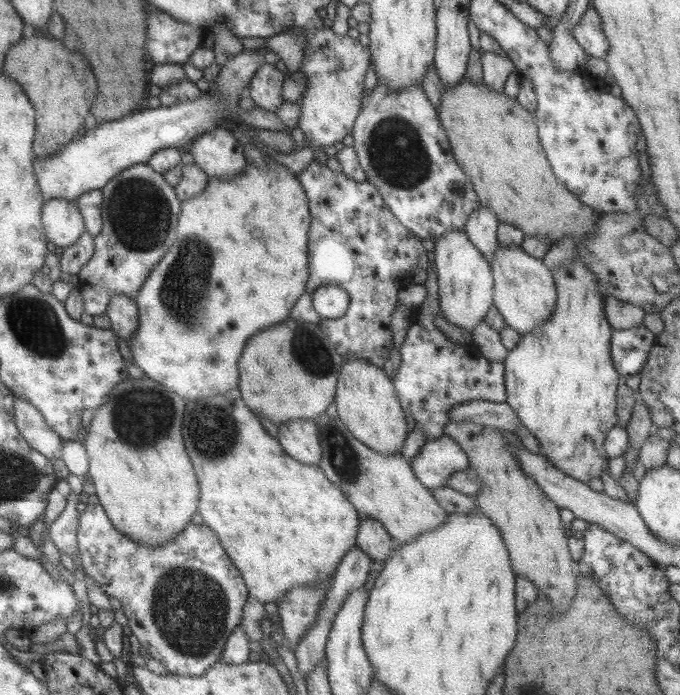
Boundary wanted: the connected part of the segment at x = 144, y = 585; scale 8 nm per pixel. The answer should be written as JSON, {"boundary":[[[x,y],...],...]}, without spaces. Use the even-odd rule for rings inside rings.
{"boundary":[[[94,495],[89,496],[85,509],[79,514],[77,557],[84,575],[91,577],[105,594],[121,602],[127,624],[141,648],[150,654],[150,658],[159,660],[171,674],[201,676],[209,666],[220,660],[227,637],[239,625],[241,608],[249,598],[239,570],[229,560],[217,535],[208,526],[189,521],[175,537],[171,537],[163,545],[143,545],[113,527]]]}

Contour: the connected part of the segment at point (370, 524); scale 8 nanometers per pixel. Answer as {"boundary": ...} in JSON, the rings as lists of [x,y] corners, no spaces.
{"boundary":[[[362,518],[357,527],[355,545],[372,561],[385,562],[391,554],[392,538],[379,521],[373,518]]]}

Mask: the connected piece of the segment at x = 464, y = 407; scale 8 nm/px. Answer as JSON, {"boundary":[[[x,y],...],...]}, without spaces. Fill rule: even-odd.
{"boundary":[[[469,400],[459,402],[449,410],[449,421],[471,421],[479,425],[495,427],[513,433],[517,426],[522,426],[513,409],[505,401],[502,403],[487,400]]]}

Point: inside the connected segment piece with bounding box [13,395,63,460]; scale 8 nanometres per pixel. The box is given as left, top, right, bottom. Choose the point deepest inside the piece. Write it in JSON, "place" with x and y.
{"place":[32,427]}

